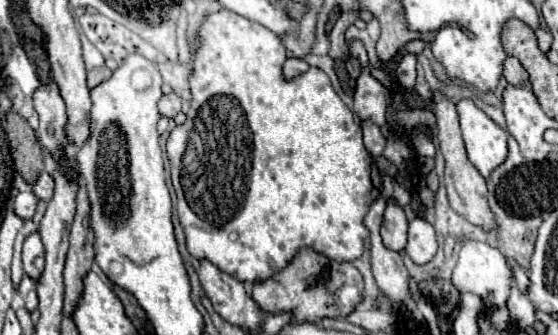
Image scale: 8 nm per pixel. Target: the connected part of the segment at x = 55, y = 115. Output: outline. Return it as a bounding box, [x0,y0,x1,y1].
[34,78,66,158]

